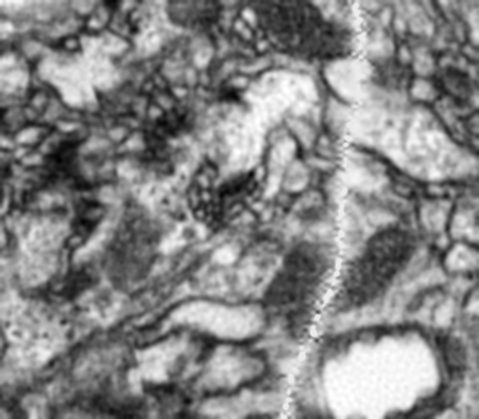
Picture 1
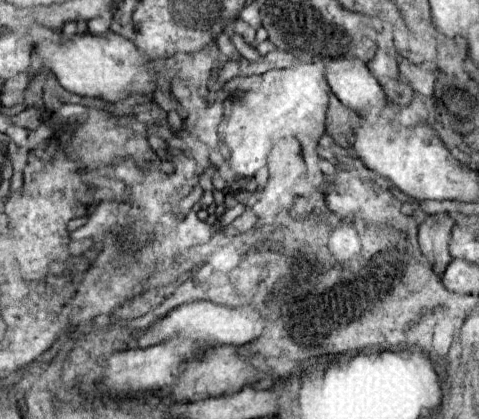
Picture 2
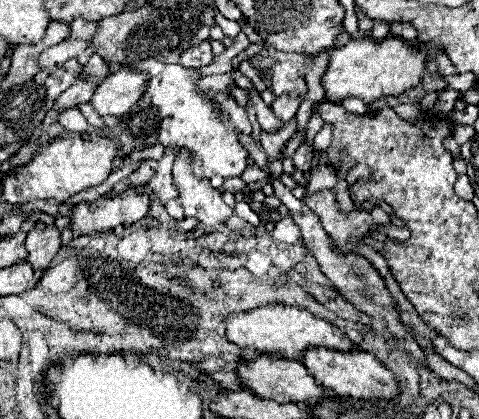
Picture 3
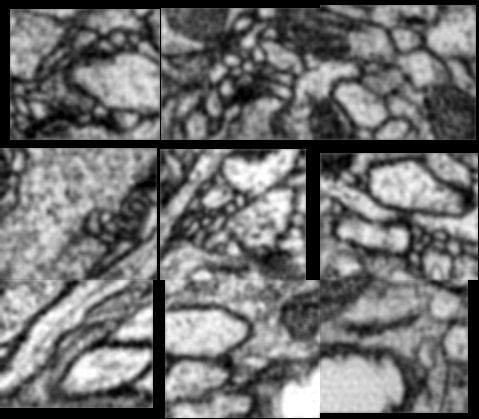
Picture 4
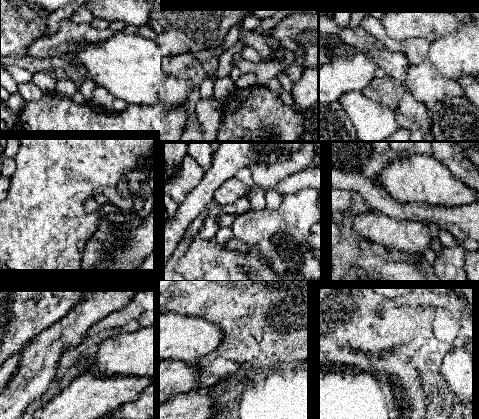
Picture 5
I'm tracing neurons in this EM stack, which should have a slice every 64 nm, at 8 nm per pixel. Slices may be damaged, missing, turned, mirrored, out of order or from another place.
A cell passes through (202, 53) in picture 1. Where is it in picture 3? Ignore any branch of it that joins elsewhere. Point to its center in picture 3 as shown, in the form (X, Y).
(285, 78)

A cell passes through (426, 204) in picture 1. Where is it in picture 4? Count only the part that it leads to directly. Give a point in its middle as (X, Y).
(437, 265)

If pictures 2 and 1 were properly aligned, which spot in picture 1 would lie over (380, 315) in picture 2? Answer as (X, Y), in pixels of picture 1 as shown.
(379, 298)

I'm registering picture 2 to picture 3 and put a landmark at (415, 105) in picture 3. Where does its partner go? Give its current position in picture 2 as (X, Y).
(63, 105)

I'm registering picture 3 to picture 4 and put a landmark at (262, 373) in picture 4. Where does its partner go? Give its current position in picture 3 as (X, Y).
(220, 375)

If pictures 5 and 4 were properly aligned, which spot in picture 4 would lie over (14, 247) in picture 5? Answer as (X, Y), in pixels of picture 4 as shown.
(19, 266)

